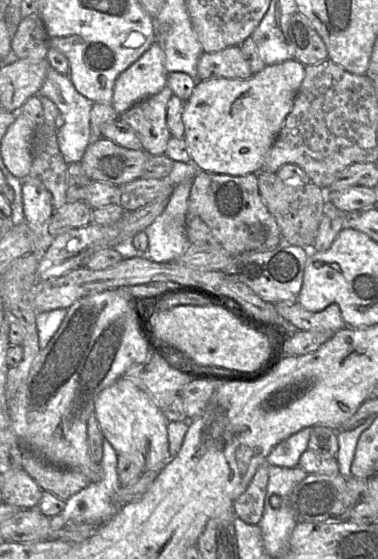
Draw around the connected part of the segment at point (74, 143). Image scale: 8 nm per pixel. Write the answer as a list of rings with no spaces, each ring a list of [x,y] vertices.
[[[51,68],[47,71],[38,95],[50,99],[57,106],[62,116],[63,124],[58,128],[57,142],[63,158],[67,163],[82,162],[85,151],[94,137],[90,120],[90,113],[94,102],[76,90],[68,75],[59,74]]]

